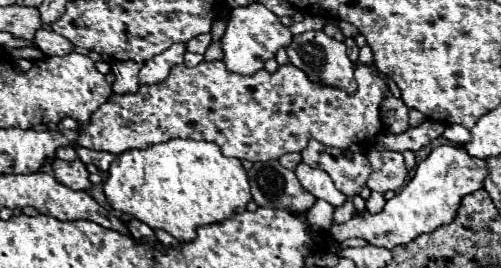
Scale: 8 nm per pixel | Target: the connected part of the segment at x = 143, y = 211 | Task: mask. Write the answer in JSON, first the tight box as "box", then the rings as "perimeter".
{"box":[104,138,252,244],"perimeter":[[[180,138],[118,154],[110,164],[104,194],[114,210],[134,216],[152,230],[166,230],[180,244],[192,242],[200,226],[224,222],[244,212],[252,200],[248,176],[238,158],[222,156],[212,142]]]}

